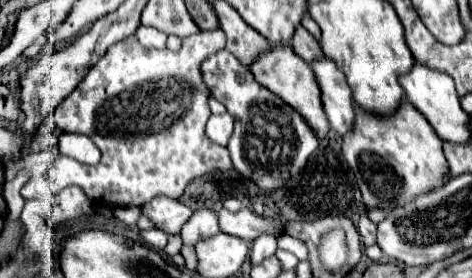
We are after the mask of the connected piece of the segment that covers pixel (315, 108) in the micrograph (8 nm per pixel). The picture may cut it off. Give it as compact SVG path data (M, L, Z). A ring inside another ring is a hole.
M273 45L273 51L269 51L269 55L261 55L261 59L255 59L249 65L249 69L253 71L253 77L263 87L267 87L275 95L279 95L287 105L295 107L305 117L305 121L315 129L319 139L325 137L325 133L329 131L329 123L327 123L327 117L325 117L323 107L321 107L321 97L319 97L321 91L317 87L315 73L309 67L309 63L305 63L289 45L285 45L285 47Z

